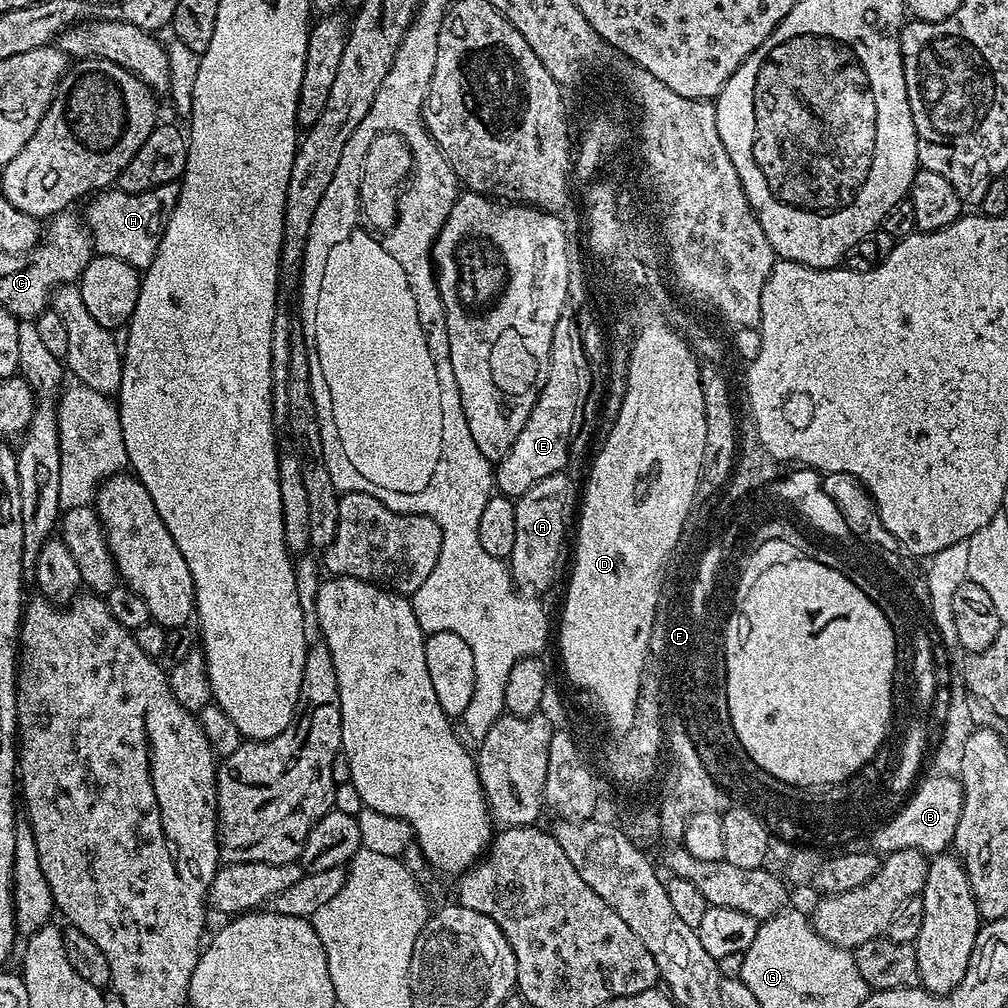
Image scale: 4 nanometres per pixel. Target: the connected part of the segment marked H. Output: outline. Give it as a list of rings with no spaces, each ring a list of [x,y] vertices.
[[[176,182],[145,192],[124,192],[118,186],[112,186],[95,193],[83,205],[85,208],[82,211],[84,226],[92,237],[93,249],[102,256],[122,258],[122,262],[138,270],[148,268],[166,230],[166,222],[178,202],[179,193],[180,185]]]

